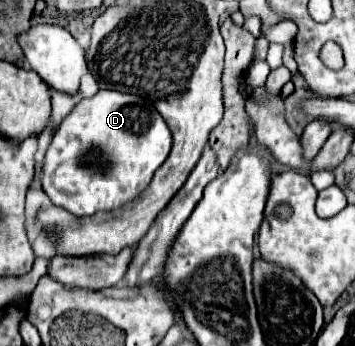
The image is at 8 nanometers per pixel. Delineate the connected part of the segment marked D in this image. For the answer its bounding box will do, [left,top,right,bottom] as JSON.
[43,89,171,217]

